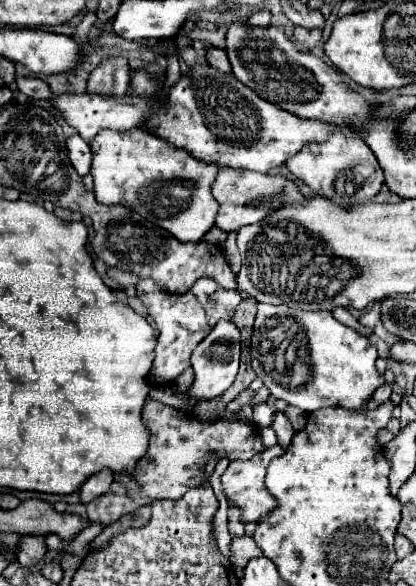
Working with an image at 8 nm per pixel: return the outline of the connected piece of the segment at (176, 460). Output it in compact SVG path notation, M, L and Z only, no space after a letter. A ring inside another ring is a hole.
M148 399L142 411L142 419L150 429L150 449L146 457L138 463L134 477L116 475L110 489L86 505L88 519L92 523L110 525L126 513L134 513L156 499L180 499L188 489L194 489L206 479L206 457L214 453L218 459L250 459L256 453L266 451L262 445L260 429L242 423L240 419L216 419L210 423L198 421L192 413L178 411L160 401Z

